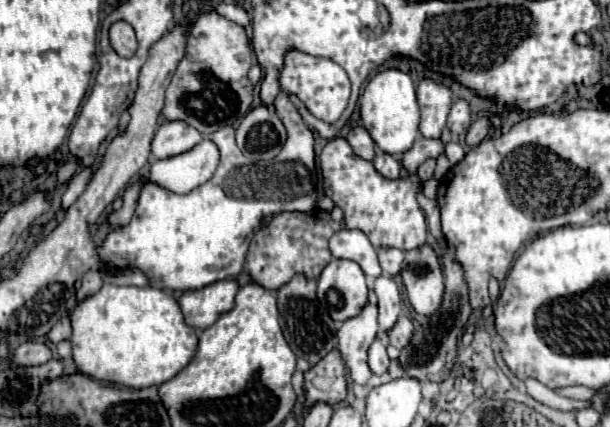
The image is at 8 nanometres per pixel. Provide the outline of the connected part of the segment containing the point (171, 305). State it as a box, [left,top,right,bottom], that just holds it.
[70,285,196,389]

